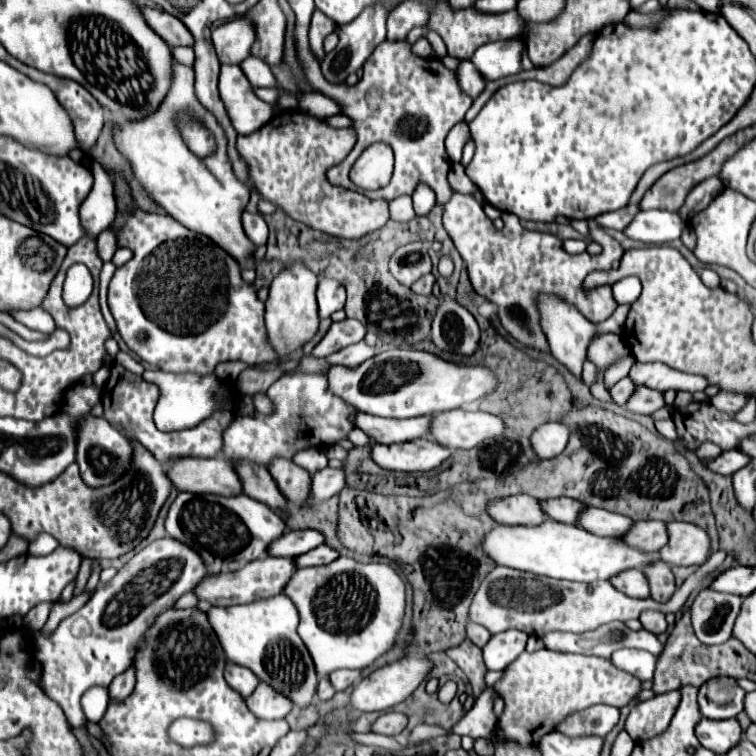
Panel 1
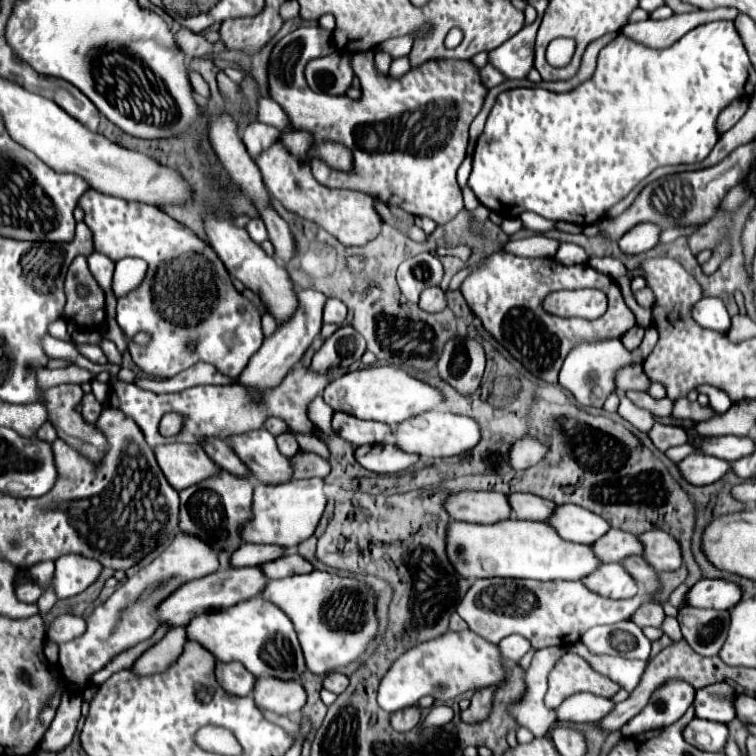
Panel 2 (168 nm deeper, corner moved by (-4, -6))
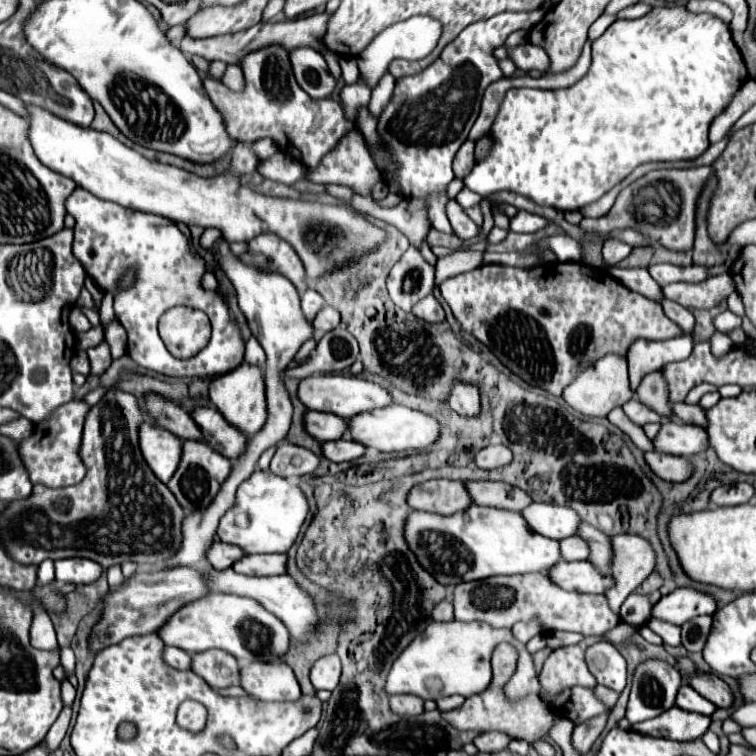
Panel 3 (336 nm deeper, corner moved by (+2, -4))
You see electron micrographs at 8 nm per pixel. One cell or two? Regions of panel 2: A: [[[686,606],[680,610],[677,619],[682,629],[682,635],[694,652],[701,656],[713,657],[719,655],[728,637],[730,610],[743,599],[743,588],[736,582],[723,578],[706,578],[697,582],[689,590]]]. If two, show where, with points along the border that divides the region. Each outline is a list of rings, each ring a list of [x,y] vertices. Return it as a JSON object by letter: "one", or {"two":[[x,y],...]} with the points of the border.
{"A":{"two":[[686,604],[702,608],[711,607],[729,610]]}}

